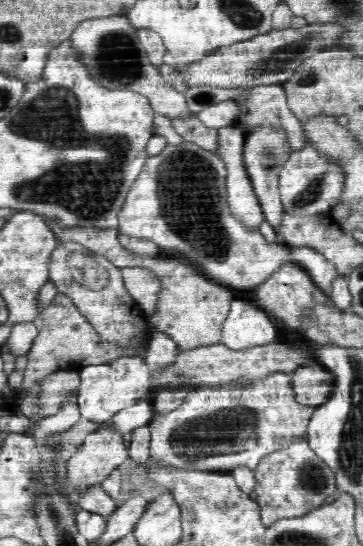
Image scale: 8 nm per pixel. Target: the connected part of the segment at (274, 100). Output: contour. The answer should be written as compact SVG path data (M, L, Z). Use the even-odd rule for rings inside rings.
M283 85L254 86L246 89L244 98L234 98L236 105L240 107L240 114L234 118L233 124L244 131L244 138L258 127L282 127L286 131L286 139L290 143L292 152L299 151L307 142L304 139L304 127L302 123L294 116L287 103L287 94Z

